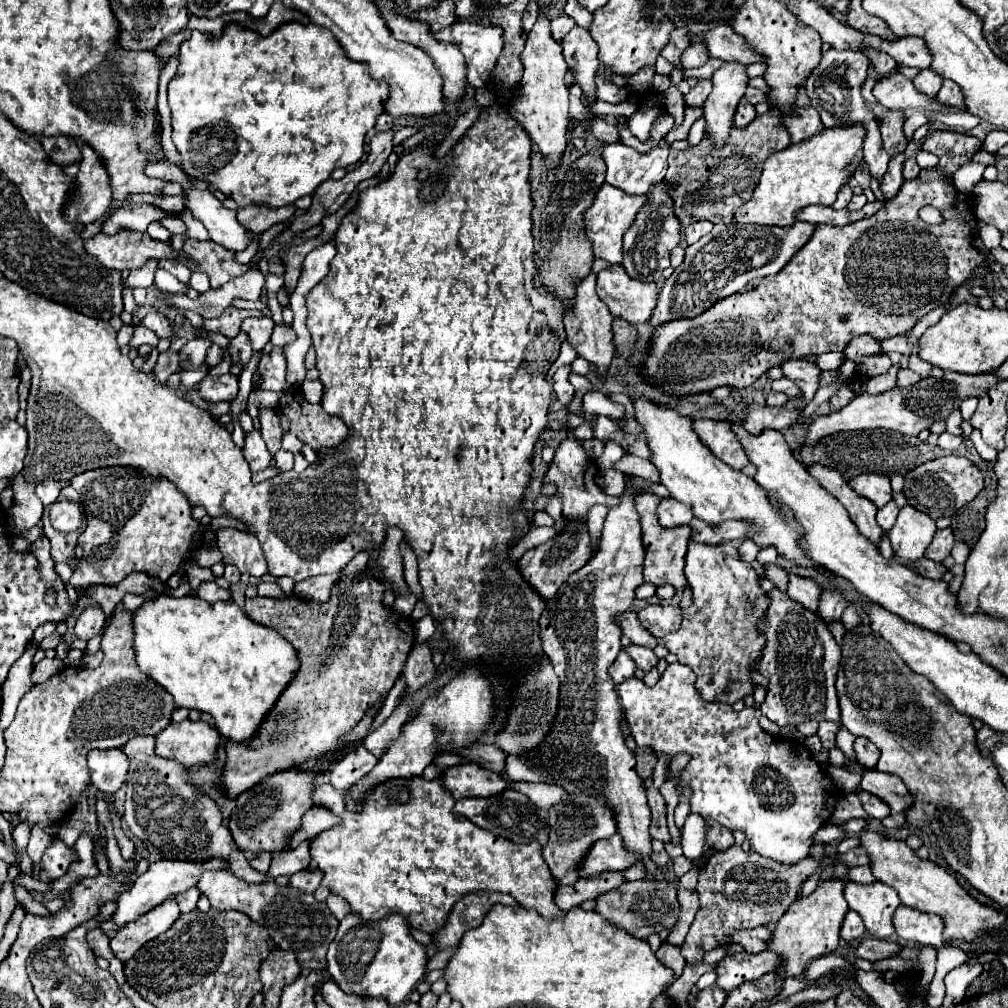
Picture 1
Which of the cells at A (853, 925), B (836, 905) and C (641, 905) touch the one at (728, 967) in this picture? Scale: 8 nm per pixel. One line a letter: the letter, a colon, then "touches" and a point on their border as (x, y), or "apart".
A: apart
B: touches (775, 954)
C: apart

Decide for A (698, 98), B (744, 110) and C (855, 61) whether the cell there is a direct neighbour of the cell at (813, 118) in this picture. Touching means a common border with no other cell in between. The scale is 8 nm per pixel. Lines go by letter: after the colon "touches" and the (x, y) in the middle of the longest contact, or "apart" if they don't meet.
A: apart
B: apart
C: touches (819, 116)

